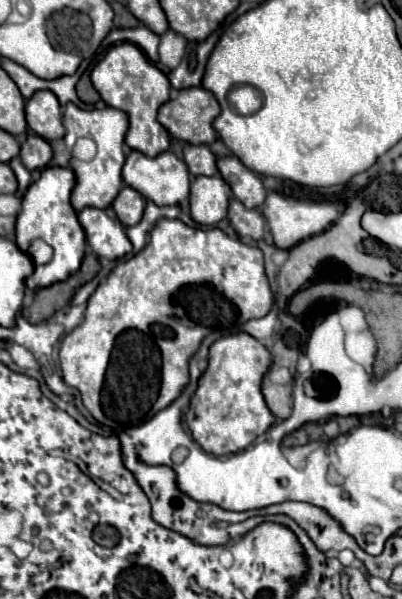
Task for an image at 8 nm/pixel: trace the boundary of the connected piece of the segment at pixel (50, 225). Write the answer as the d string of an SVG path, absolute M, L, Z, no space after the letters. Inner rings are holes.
M46 167L42 171L40 179L28 187L28 191L22 199L22 211L16 221L18 247L22 247L22 251L26 251L34 239L44 239L54 249L52 261L46 265L38 265L36 271L26 281L26 285L30 289L40 289L40 287L48 287L52 283L64 281L74 271L80 269L84 249L86 249L86 235L78 221L76 211L70 205L70 193L72 193L74 183L76 183L74 171L70 171L68 167Z

